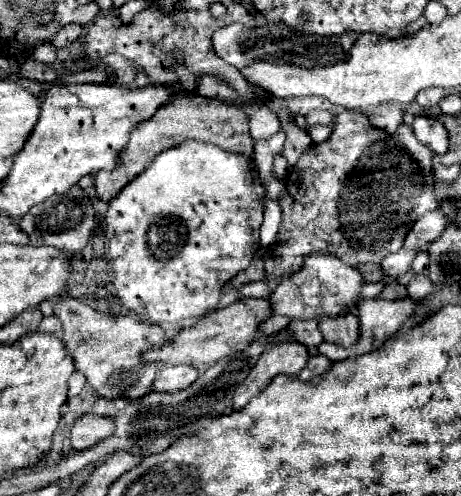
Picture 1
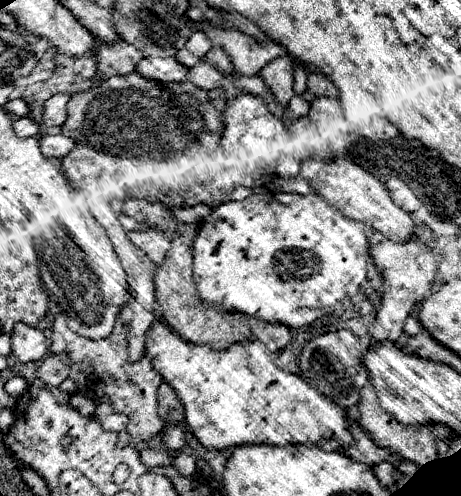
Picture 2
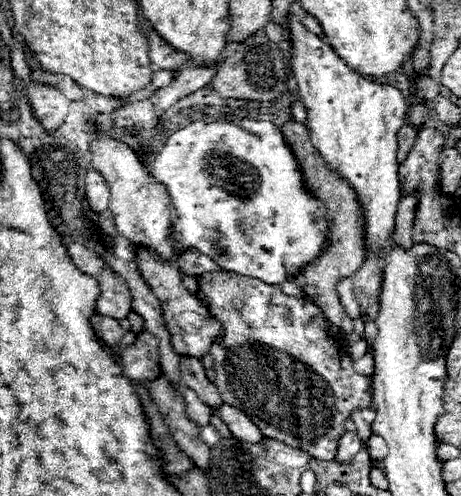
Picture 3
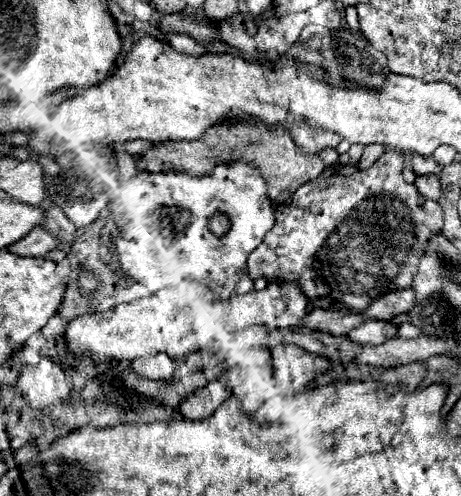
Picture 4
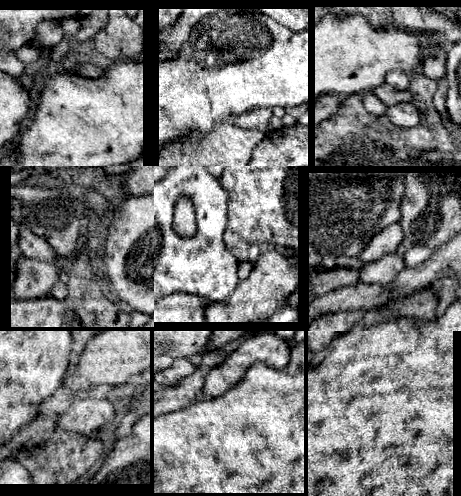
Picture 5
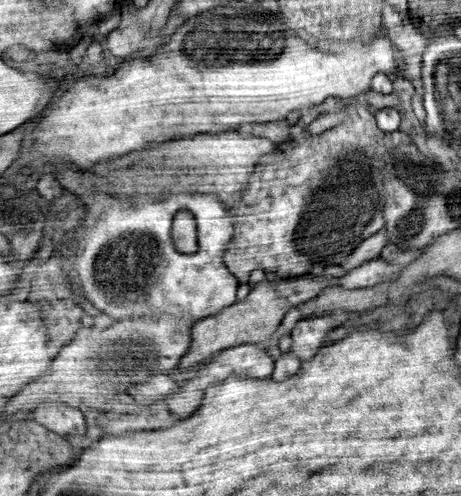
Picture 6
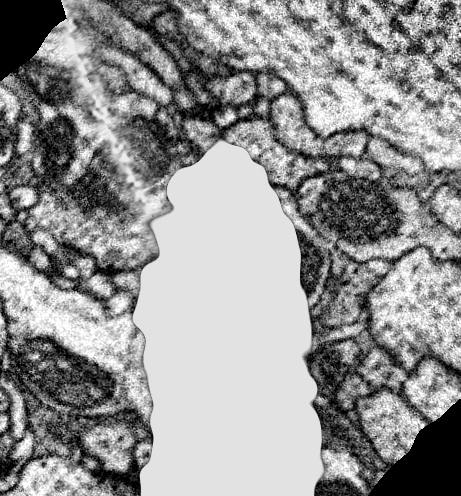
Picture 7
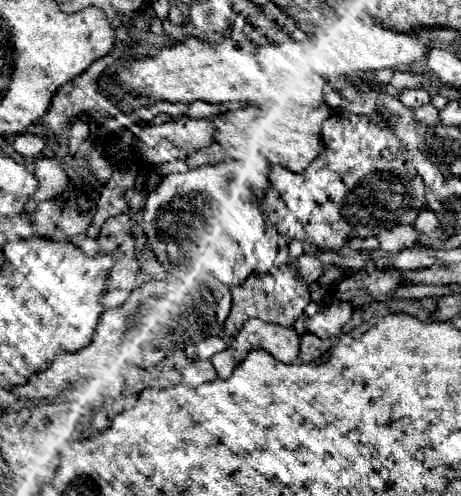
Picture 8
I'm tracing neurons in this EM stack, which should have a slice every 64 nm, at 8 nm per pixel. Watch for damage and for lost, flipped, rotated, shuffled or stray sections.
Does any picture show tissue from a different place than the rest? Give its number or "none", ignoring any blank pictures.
none

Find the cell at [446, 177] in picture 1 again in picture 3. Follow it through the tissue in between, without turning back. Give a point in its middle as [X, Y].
[307, 483]

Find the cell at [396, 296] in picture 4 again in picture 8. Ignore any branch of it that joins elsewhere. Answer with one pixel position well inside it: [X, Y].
[395, 240]

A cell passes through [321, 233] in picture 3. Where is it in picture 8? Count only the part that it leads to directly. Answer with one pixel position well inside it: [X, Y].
[196, 232]

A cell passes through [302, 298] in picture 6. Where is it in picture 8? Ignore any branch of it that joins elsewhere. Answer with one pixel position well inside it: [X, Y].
[312, 271]

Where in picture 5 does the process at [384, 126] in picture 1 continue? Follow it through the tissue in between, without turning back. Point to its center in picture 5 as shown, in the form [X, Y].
[390, 96]

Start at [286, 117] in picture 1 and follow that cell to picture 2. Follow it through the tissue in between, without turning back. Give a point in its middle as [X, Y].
[178, 303]

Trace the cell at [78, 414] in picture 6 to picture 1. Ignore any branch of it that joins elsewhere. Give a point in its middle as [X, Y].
[89, 430]

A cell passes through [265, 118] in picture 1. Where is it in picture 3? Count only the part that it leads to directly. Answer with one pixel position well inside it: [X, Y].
[348, 300]

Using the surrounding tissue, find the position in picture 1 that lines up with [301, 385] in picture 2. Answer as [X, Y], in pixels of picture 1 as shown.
[63, 188]

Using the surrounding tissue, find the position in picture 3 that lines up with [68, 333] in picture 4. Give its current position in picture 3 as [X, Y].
[89, 115]

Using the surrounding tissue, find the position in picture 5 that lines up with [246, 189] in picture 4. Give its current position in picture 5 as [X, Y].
[192, 167]

